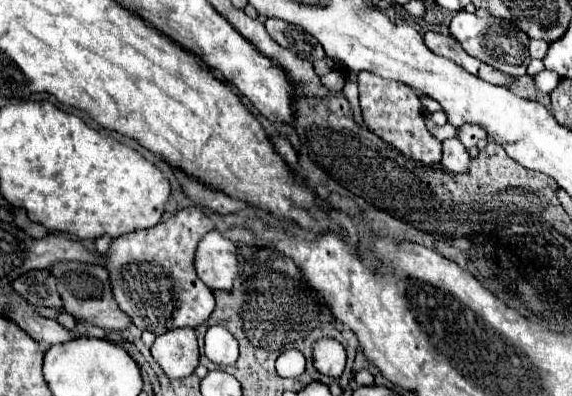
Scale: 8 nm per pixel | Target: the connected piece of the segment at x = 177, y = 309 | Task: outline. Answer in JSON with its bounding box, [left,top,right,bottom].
[104,207,214,335]

